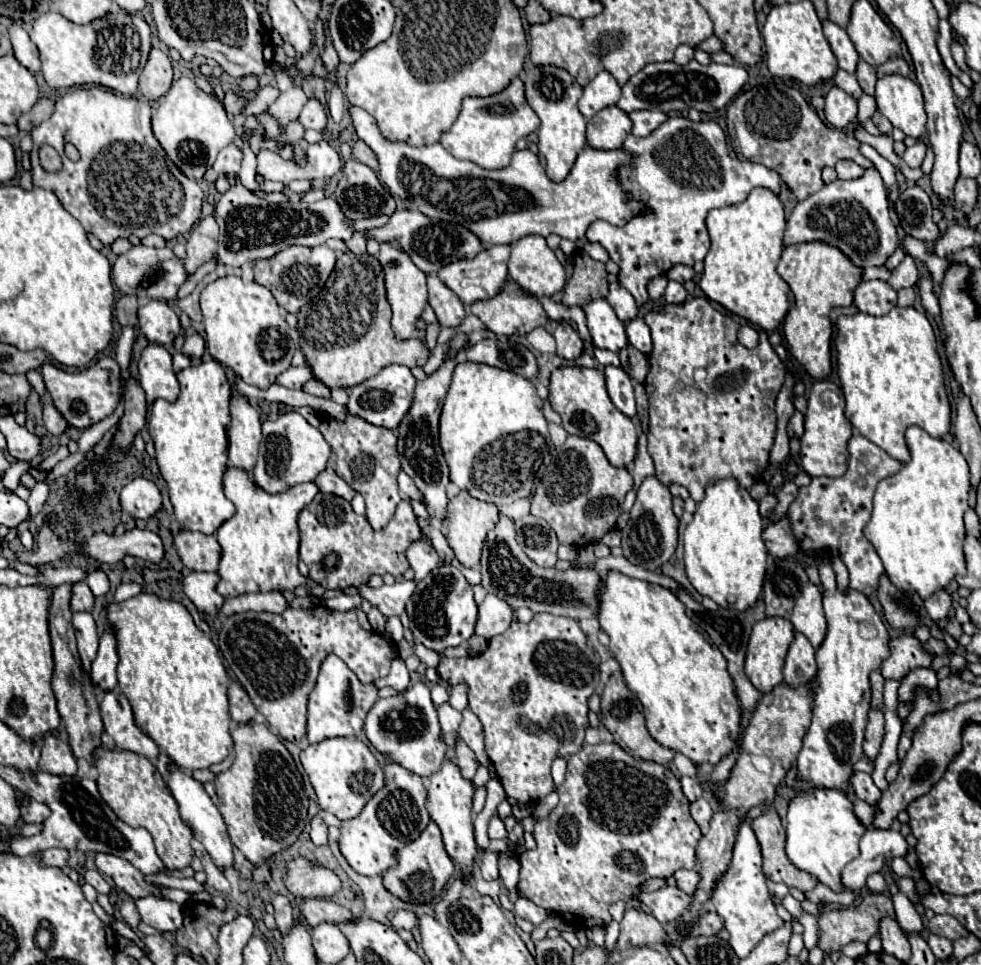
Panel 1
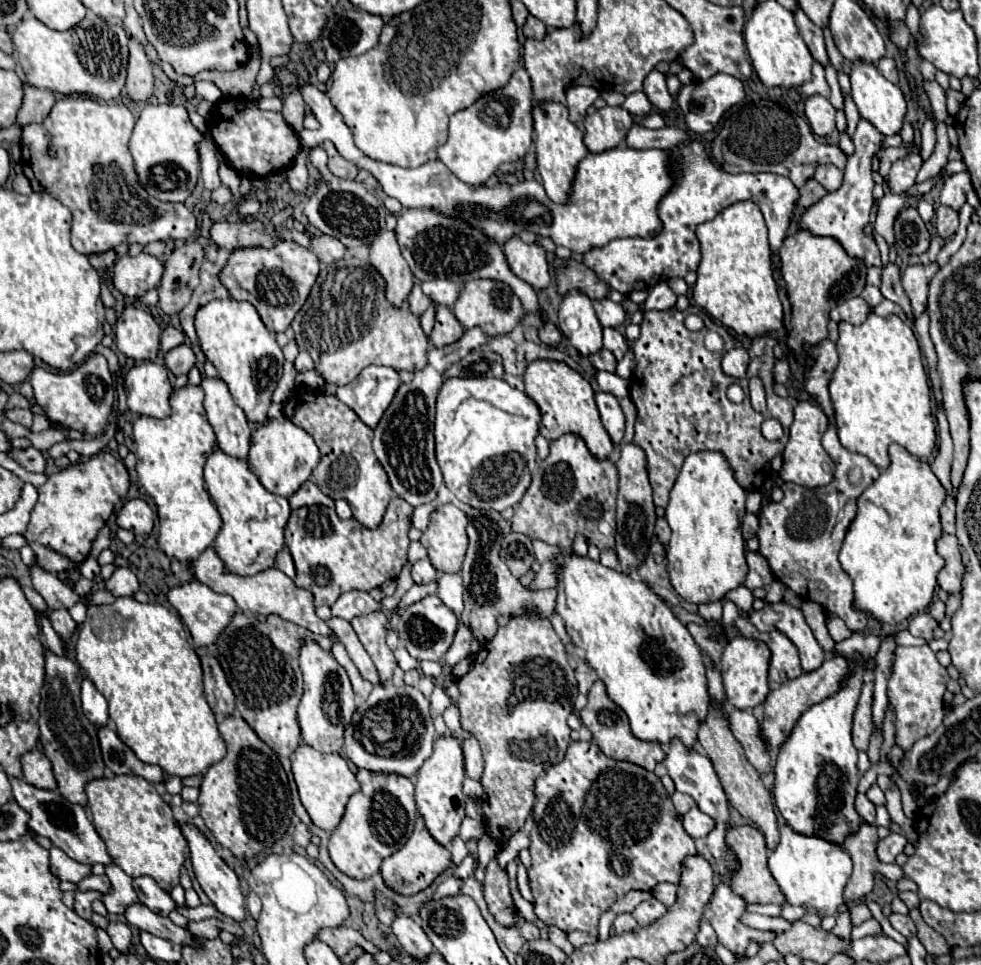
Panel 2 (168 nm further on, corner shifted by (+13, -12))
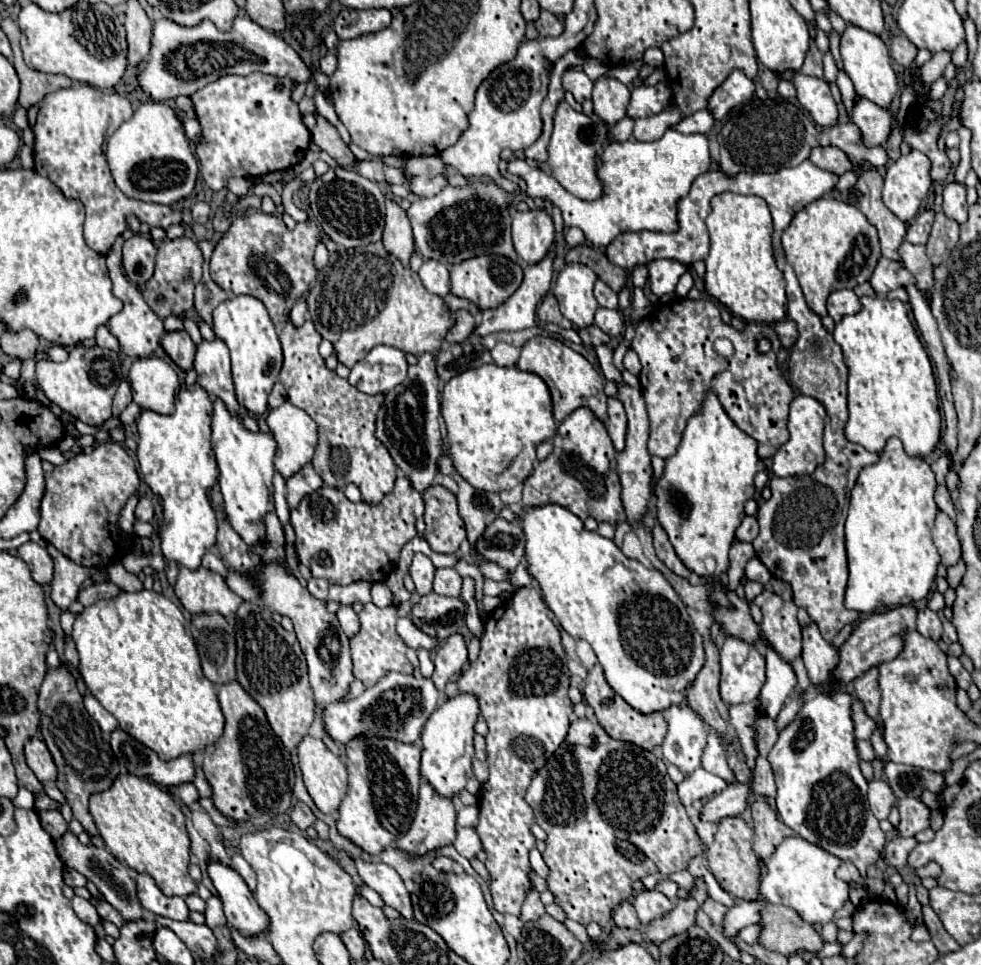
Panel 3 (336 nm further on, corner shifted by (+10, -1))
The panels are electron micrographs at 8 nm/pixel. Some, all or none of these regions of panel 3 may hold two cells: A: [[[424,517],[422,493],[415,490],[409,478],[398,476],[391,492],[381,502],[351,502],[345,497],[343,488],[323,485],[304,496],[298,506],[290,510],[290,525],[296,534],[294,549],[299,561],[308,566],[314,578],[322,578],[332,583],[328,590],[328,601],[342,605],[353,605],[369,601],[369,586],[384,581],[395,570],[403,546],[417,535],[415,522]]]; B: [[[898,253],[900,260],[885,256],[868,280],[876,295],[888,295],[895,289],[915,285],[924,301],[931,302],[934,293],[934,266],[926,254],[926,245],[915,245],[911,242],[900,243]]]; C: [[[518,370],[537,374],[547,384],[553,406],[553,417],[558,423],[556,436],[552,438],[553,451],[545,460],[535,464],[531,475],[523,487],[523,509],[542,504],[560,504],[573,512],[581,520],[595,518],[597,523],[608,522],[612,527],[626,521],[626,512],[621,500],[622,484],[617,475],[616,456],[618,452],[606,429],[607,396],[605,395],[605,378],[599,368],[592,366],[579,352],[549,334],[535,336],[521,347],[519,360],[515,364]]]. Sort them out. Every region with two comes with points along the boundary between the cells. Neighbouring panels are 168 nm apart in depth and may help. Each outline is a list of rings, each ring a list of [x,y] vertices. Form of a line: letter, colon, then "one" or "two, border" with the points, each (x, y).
A: two, border (332, 585), (335, 583), (348, 584), (359, 579), (364, 580), (369, 585)
B: two, border (900, 260), (903, 268), (911, 275), (913, 283)
C: two, border (604, 421), (588, 407), (579, 406), (558, 423)

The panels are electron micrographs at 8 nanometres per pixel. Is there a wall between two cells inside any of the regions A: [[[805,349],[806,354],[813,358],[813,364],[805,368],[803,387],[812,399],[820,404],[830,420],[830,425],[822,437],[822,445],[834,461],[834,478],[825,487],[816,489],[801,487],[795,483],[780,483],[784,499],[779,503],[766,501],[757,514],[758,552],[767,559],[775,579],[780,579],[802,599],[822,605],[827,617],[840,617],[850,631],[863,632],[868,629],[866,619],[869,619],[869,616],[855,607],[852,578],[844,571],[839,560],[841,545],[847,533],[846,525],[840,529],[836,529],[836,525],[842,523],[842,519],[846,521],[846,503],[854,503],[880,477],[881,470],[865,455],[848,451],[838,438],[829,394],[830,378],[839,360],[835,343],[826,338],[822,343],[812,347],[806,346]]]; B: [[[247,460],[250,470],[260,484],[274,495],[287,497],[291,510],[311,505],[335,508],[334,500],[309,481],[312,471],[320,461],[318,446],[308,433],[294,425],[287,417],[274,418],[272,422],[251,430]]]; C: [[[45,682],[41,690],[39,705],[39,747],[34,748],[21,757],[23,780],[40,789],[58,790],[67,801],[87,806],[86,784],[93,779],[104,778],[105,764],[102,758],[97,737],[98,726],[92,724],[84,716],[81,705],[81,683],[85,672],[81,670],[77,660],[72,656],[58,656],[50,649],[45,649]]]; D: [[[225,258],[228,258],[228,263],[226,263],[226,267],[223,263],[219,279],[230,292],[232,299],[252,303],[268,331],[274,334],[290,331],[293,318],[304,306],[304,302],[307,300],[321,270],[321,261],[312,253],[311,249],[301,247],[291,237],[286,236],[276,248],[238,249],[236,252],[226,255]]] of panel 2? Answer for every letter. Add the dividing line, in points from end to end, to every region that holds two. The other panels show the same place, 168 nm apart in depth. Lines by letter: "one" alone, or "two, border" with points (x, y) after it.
A: one
B: two, border (308, 481), (306, 480), (287, 498)
C: two, border (39, 746), (51, 763), (57, 789)
D: one

